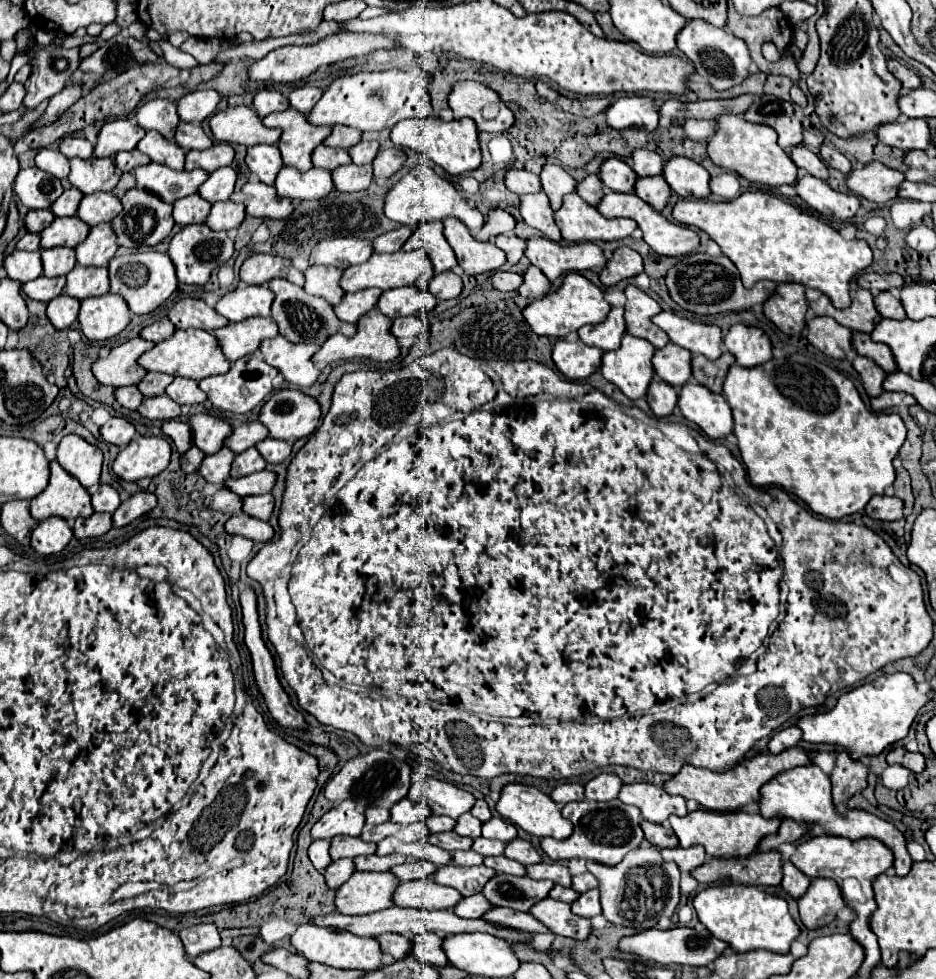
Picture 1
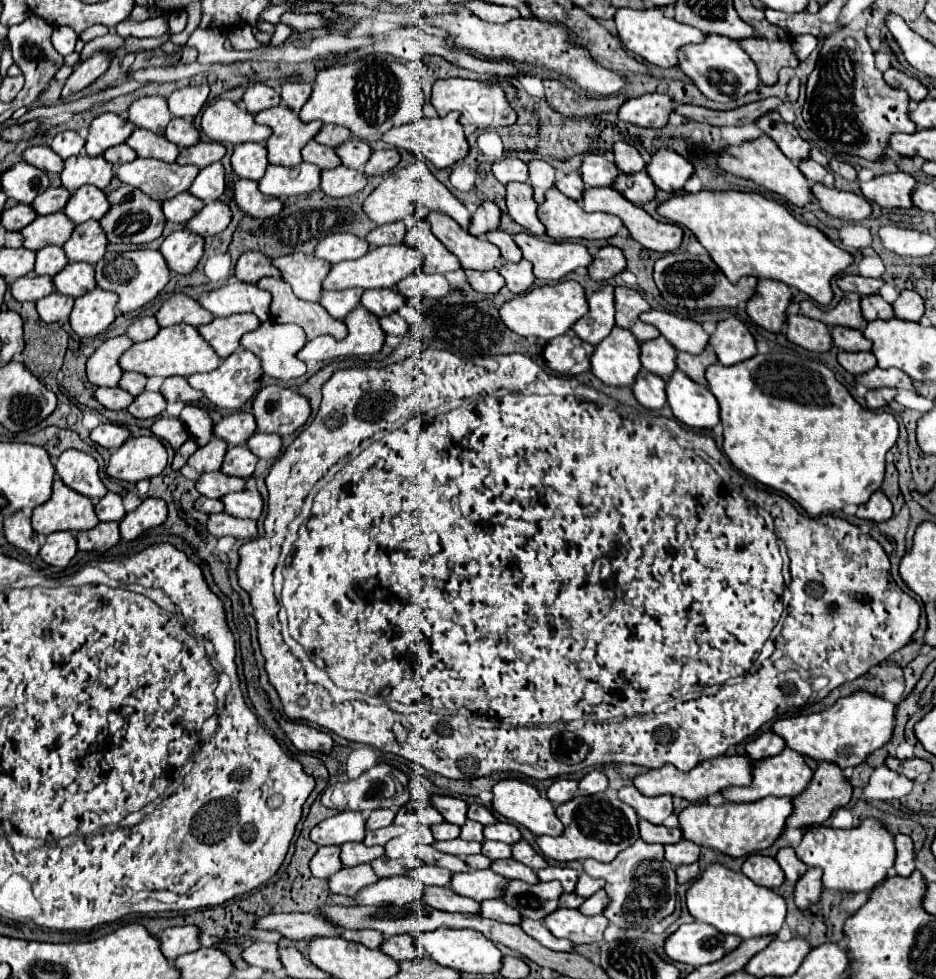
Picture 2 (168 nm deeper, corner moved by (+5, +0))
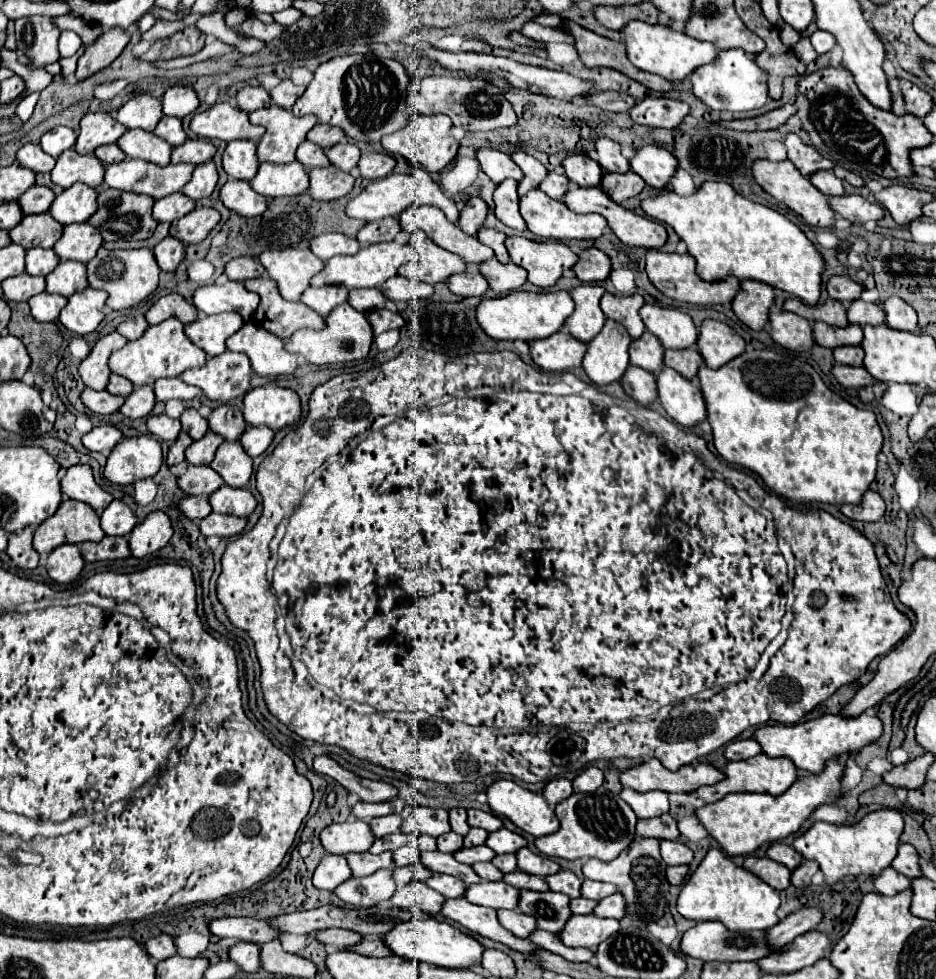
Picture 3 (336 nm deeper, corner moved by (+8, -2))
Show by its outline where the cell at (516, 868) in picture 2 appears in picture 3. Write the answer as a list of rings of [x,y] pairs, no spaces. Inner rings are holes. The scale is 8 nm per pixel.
[[[514,871],[512,875],[504,875],[504,883],[516,887],[516,889],[530,889],[530,891],[548,891],[548,883],[544,877],[528,875],[524,871]]]

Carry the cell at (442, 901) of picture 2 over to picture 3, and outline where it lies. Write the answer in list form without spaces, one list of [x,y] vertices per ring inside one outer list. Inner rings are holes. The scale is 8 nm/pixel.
[[[464,897],[460,899],[448,899],[442,907],[442,915],[450,921],[460,923],[462,927],[488,937],[492,941],[498,941],[522,955],[532,957],[540,947],[536,947],[534,943],[530,943],[530,939],[520,939],[516,935],[512,935],[508,929],[504,929],[498,923],[496,911],[490,907],[480,907],[480,905],[472,905],[468,903]]]

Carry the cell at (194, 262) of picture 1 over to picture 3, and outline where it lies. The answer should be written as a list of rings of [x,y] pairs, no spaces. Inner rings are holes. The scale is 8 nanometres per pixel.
[[[174,237],[162,239],[152,251],[154,251],[158,267],[162,271],[174,271],[178,267],[178,263],[184,259],[184,243],[180,243]]]

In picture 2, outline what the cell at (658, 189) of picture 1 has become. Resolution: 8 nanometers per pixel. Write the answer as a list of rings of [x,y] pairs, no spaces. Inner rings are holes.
[[[645,171],[633,173],[633,175],[625,175],[621,173],[613,185],[625,199],[629,199],[635,205],[645,205],[651,199],[655,199],[655,183],[651,181],[651,177]]]

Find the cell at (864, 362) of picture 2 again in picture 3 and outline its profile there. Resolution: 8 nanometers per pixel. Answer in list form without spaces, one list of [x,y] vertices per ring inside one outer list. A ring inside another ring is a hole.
[[[844,345],[844,347],[834,349],[836,363],[858,367],[858,365],[862,365],[862,359],[864,359],[864,349],[860,345]]]

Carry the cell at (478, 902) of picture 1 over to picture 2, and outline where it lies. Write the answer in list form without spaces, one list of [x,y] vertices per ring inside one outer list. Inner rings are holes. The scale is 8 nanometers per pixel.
[[[485,899],[479,905],[481,905],[481,909],[479,909],[481,917],[491,917],[491,919],[497,919],[503,923],[513,923],[513,925],[517,925],[521,921],[521,915],[515,913],[515,909],[505,905],[501,899]]]

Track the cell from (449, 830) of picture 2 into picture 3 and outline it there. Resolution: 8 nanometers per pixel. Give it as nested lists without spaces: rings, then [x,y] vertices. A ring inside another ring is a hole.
[[[450,831],[450,833],[438,837],[438,851],[442,851],[442,853],[450,853],[450,855],[452,855],[452,853],[460,851],[462,847],[464,847],[462,837],[456,835],[454,831]]]

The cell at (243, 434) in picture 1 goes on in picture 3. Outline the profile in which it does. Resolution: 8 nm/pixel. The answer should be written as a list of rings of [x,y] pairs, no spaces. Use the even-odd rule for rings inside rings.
[[[220,405],[216,407],[210,417],[208,417],[208,425],[214,433],[222,435],[226,441],[236,441],[244,429],[246,429],[246,421],[242,417],[240,407],[236,405]]]

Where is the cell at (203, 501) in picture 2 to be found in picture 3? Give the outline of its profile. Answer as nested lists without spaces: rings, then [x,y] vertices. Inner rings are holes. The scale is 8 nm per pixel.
[[[184,497],[176,503],[176,509],[192,521],[202,521],[206,515],[212,513],[208,497]]]

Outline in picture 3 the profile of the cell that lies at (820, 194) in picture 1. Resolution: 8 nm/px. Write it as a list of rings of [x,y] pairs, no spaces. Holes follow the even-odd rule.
[[[842,195],[830,197],[830,207],[844,219],[852,223],[866,223],[866,221],[880,221],[884,217],[884,209],[878,203],[870,203],[860,195]]]

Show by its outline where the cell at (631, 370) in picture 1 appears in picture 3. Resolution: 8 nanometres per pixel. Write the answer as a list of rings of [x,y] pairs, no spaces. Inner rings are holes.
[[[608,319],[602,331],[588,343],[582,367],[596,385],[608,385],[622,377],[628,367],[630,335],[622,323]]]

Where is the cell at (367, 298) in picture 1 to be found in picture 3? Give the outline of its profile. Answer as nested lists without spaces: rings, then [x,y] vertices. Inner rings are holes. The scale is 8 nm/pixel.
[[[328,285],[328,287],[320,287],[320,289],[308,287],[300,295],[300,301],[324,317],[324,315],[328,315],[328,311],[332,311],[334,307],[348,301],[348,289],[340,287],[340,285]]]

